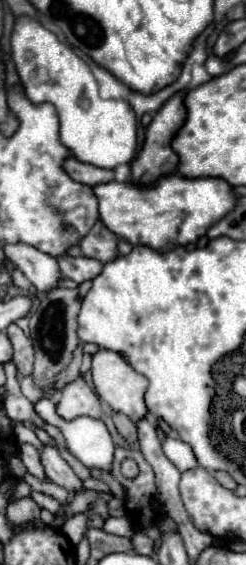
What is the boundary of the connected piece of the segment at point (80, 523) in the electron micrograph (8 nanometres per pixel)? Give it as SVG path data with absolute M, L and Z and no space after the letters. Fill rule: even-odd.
M80 513L67 519L62 526L61 530L63 534L67 536L73 545L77 546L84 537L86 531L86 522L86 514Z

